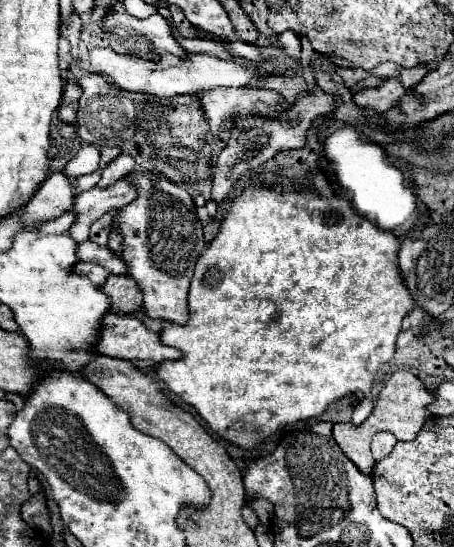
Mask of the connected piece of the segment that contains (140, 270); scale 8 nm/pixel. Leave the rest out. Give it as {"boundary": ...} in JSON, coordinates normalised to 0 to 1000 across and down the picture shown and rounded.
{"boundary":[[[291,316],[282,327],[304,342],[304,364],[264,382],[251,404],[273,433],[269,473],[286,484],[286,503],[304,514],[317,536],[317,565],[326,580],[410,594],[414,525],[432,477],[454,455],[427,367],[401,342],[374,335],[361,320],[330,327],[326,320]]]}

